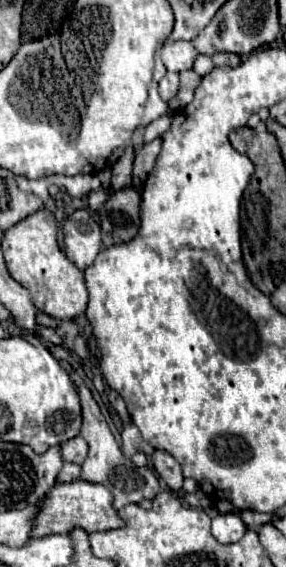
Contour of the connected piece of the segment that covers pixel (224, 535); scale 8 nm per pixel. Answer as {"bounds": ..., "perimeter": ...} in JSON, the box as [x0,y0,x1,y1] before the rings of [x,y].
{"bounds":[211,513,247,543],"perimeter":[[[225,513],[225,515],[217,515],[213,519],[213,527],[211,533],[219,543],[237,543],[243,535],[245,535],[247,527],[241,521],[241,517],[237,513]]]}

